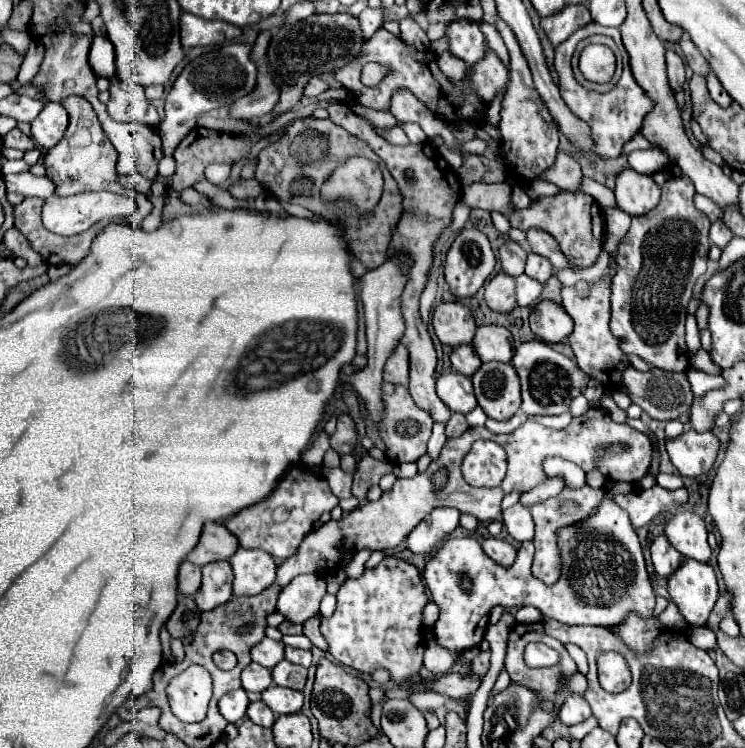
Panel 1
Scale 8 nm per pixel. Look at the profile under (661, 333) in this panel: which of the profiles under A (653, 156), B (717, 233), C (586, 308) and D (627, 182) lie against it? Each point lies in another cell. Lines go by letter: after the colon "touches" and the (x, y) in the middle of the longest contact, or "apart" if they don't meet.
A: touches (662, 169)
B: touches (708, 233)
C: touches (609, 321)
D: touches (657, 203)

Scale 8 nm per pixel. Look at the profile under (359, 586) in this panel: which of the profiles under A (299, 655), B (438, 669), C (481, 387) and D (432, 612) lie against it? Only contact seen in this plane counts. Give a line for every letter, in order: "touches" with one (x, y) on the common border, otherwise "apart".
A: apart
B: touches (424, 652)
C: apart
D: touches (422, 613)

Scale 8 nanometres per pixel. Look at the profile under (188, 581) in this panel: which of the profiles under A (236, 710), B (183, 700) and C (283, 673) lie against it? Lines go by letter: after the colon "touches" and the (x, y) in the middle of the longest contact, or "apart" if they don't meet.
A: apart
B: apart
C: apart

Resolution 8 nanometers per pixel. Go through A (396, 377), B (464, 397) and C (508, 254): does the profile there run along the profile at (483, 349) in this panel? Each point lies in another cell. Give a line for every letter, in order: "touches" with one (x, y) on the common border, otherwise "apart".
A: apart
B: apart
C: apart

